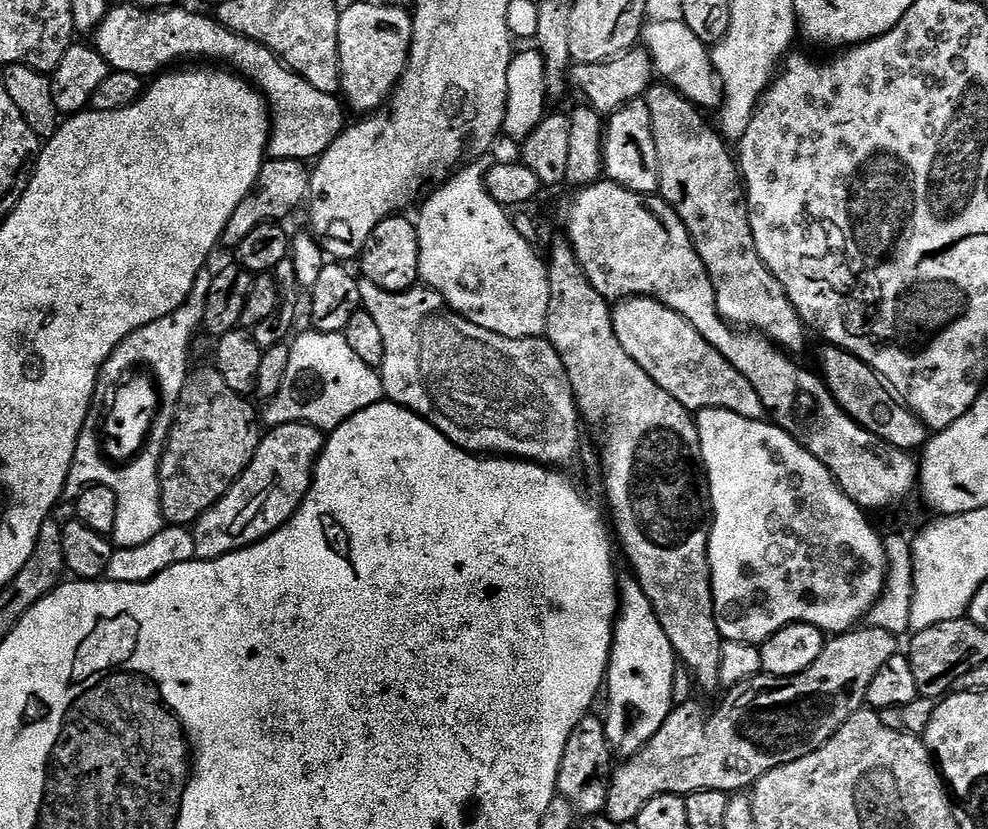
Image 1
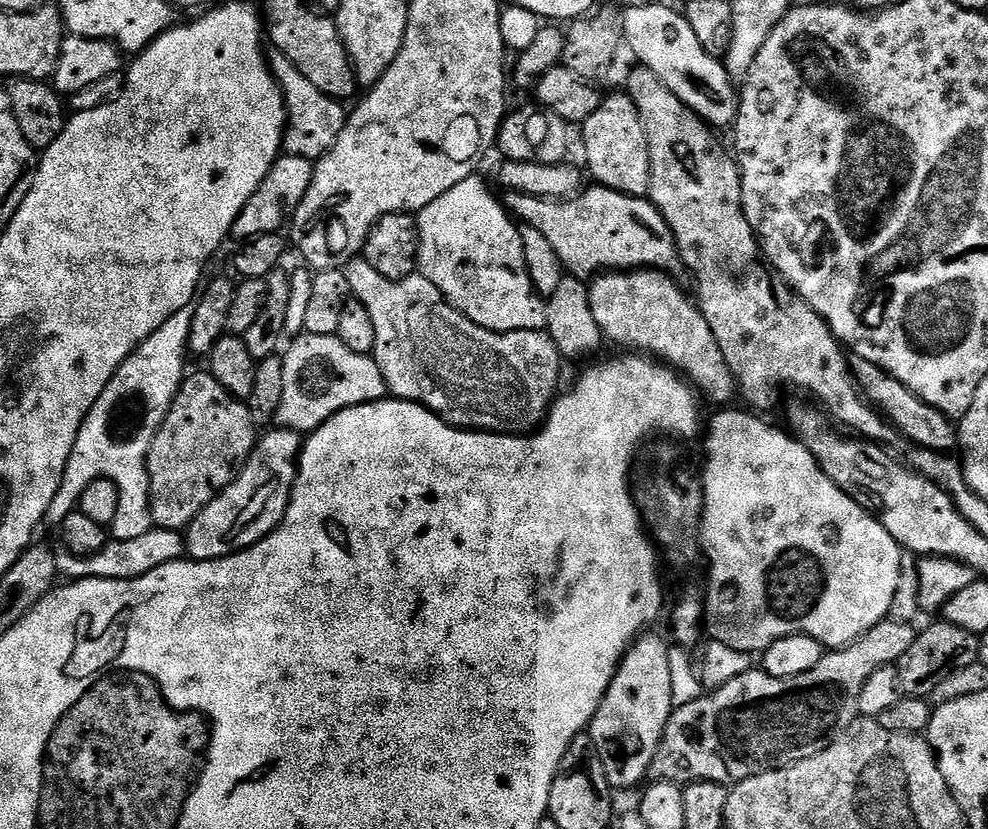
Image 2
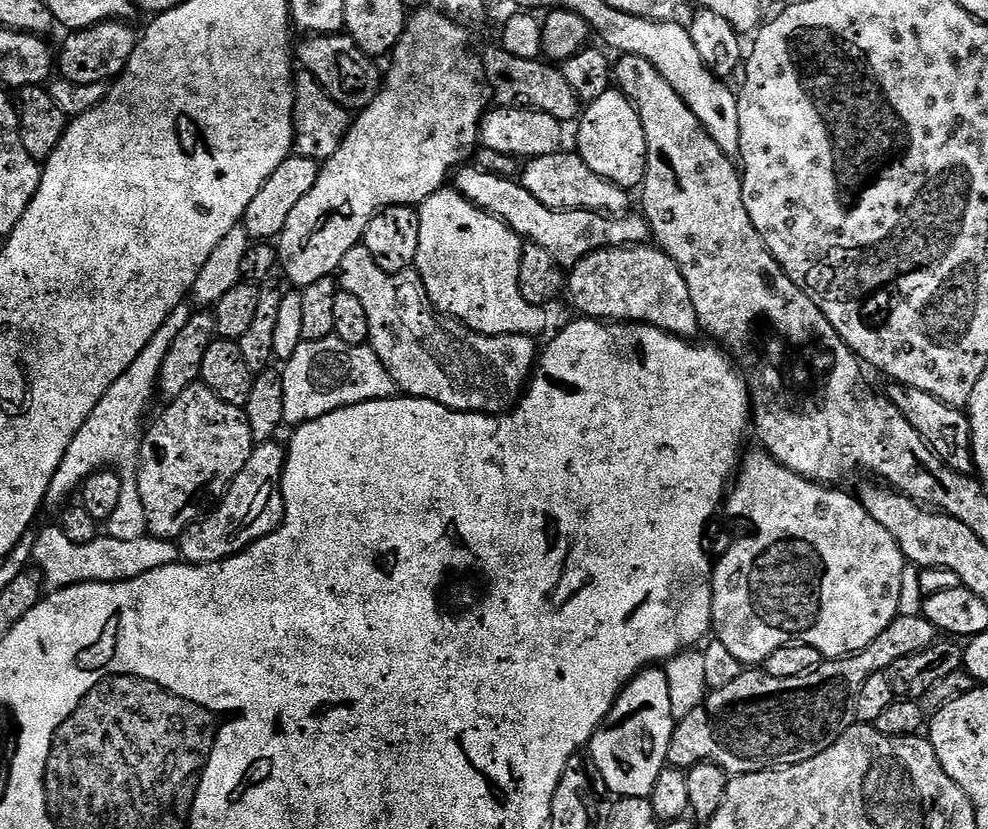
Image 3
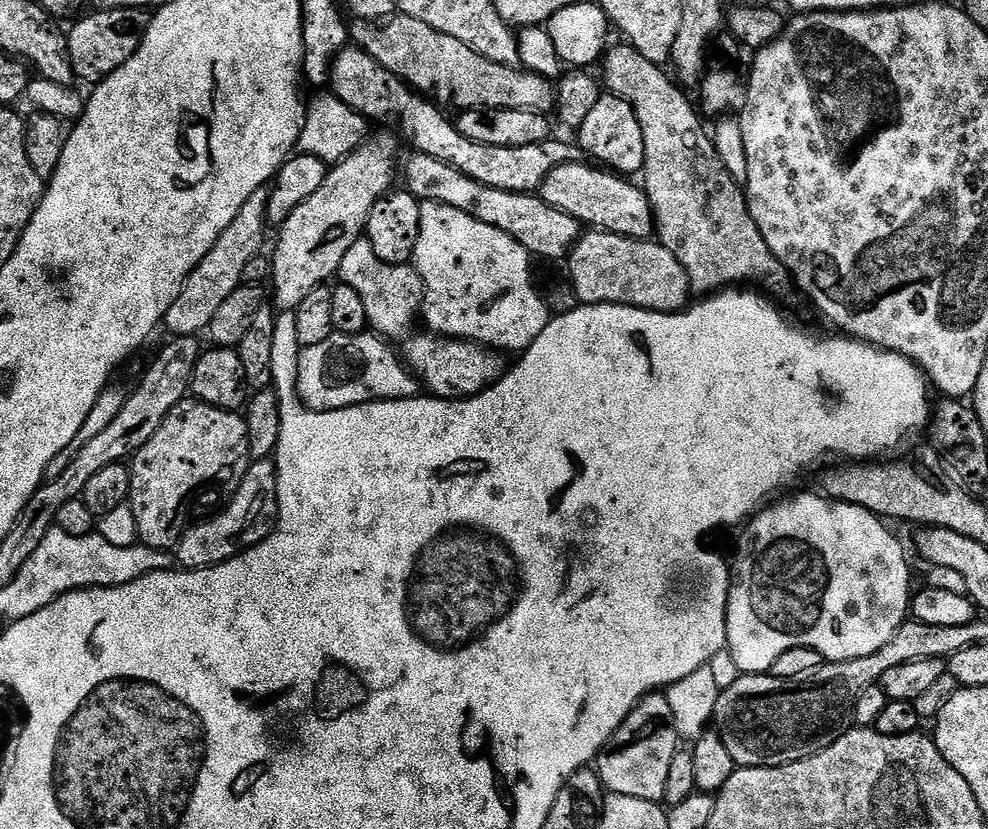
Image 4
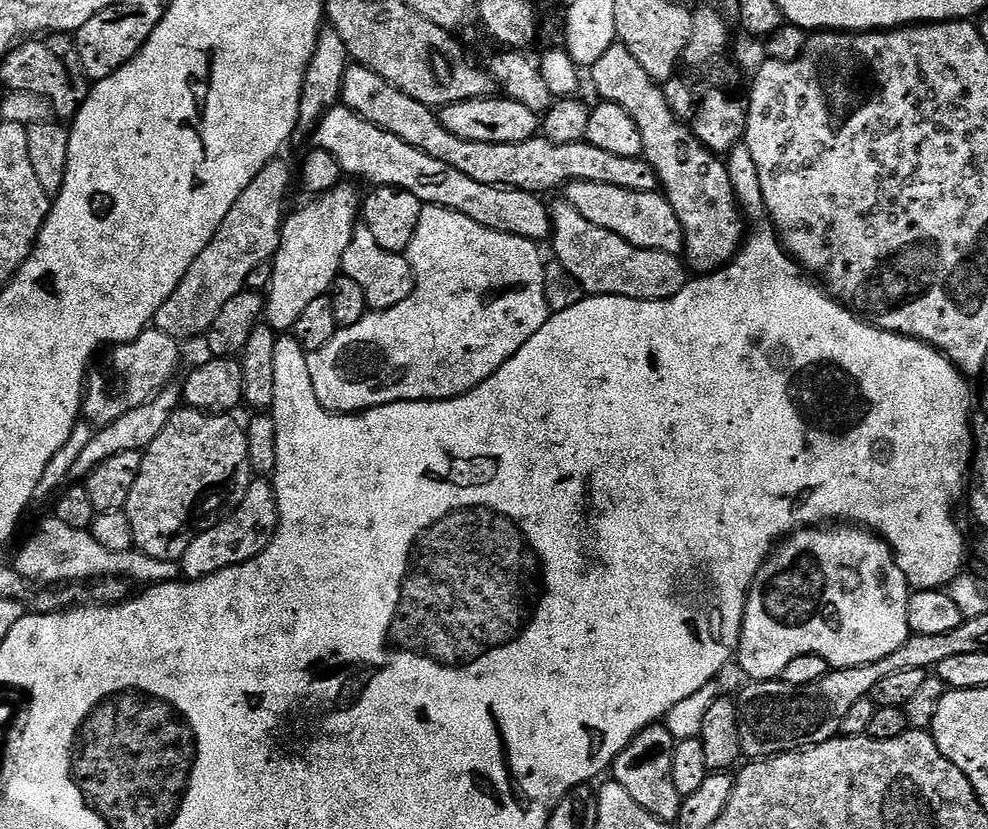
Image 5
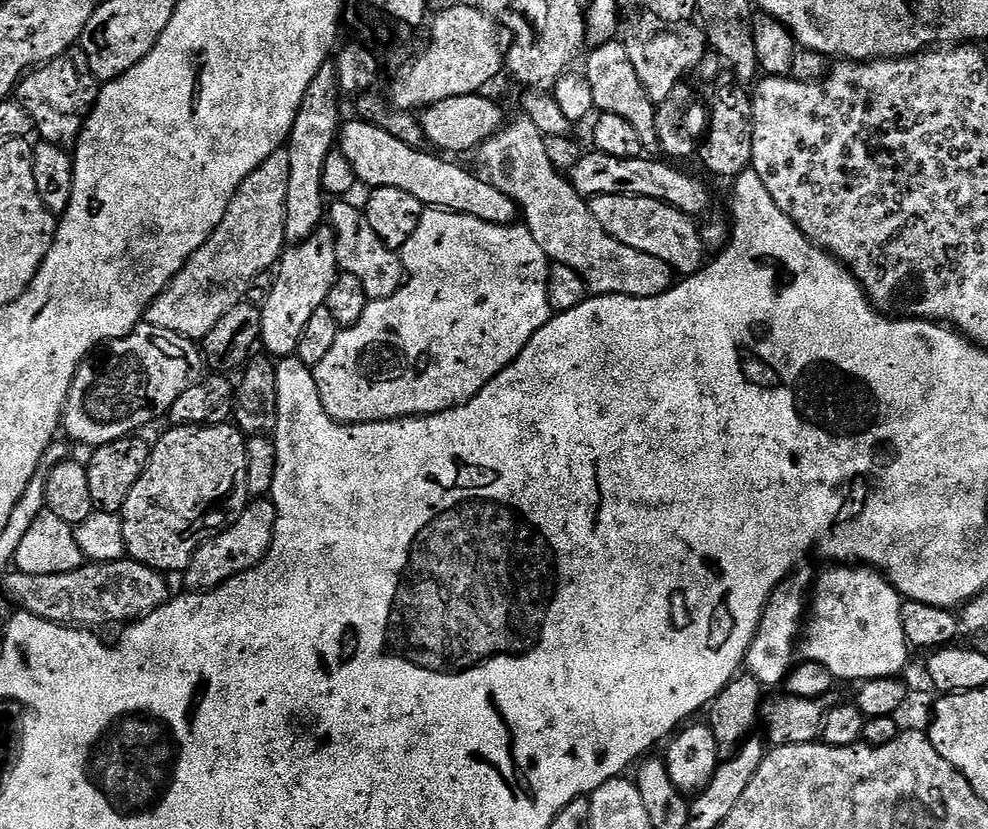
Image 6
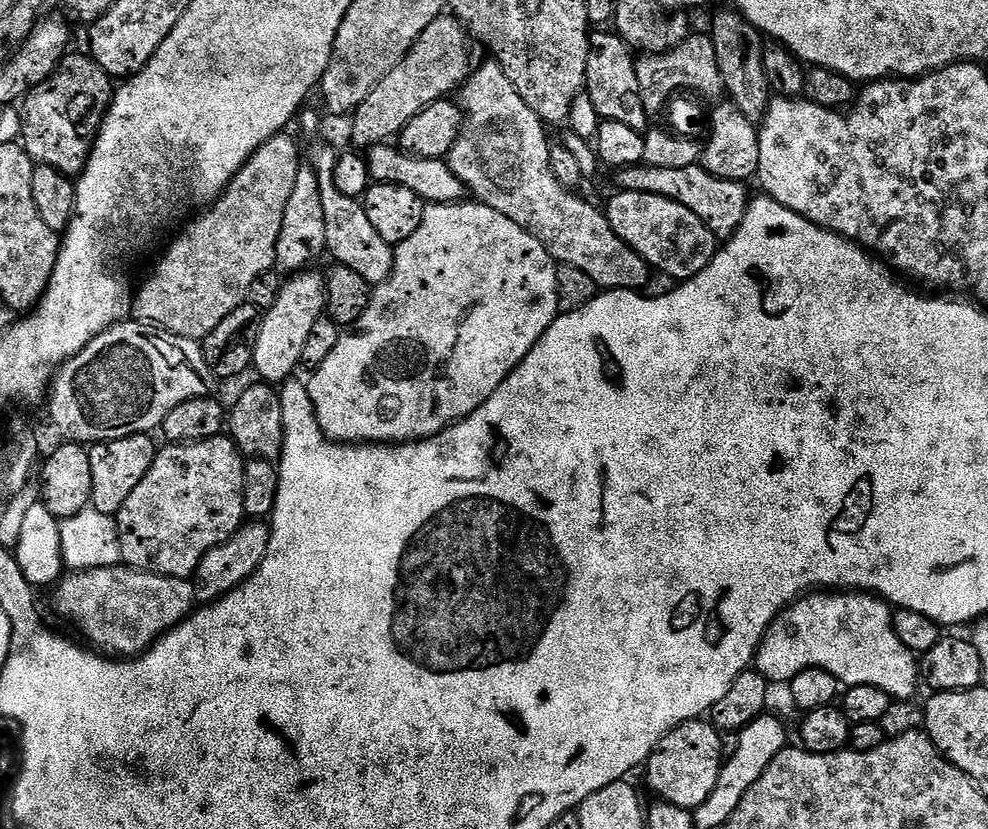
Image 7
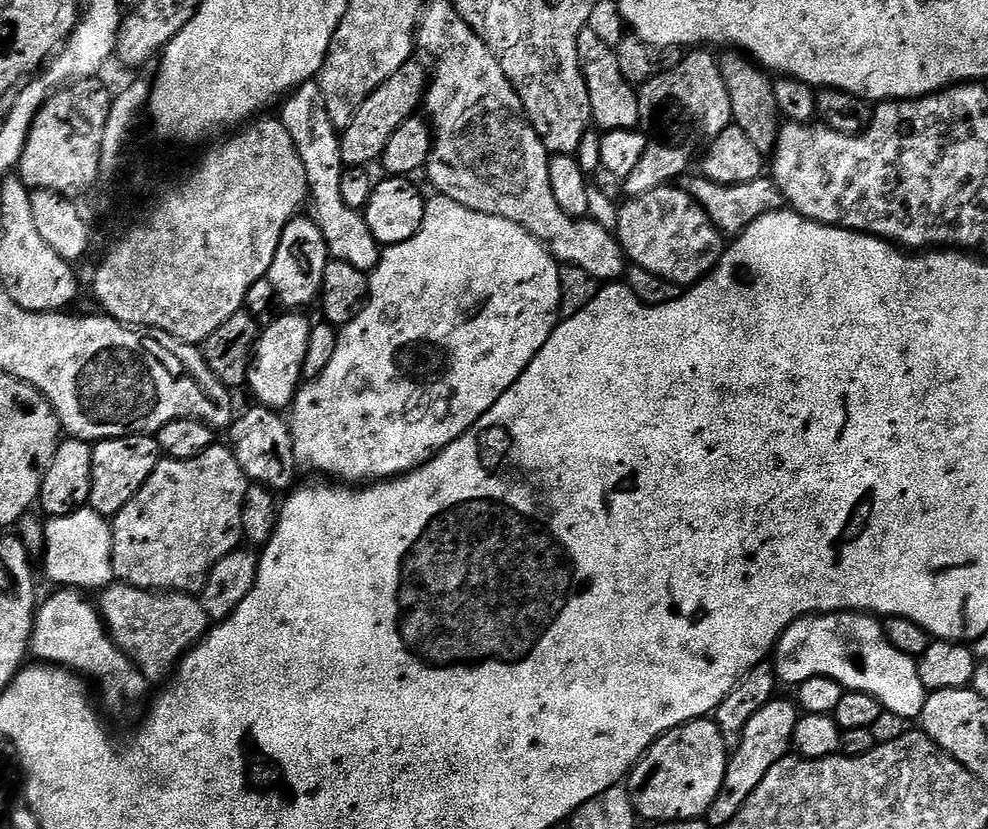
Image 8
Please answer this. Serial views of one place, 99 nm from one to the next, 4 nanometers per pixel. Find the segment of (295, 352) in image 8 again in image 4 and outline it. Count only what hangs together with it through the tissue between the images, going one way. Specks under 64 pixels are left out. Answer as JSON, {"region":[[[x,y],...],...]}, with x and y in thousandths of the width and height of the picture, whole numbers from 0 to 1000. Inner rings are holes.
{"region":[[[378,163],[376,166],[369,168],[368,172],[360,179],[358,182],[351,188],[348,193],[344,194],[343,198],[335,199],[330,220],[326,220],[326,224],[322,224],[322,229],[319,234],[314,234],[314,239],[310,239],[310,244],[306,244],[306,248],[302,248],[302,253],[298,253],[294,258],[294,263],[289,263],[289,268],[282,271],[281,280],[283,286],[279,290],[279,305],[274,305],[274,337],[273,345],[279,351],[279,367],[278,370],[283,374],[298,374],[306,364],[306,359],[310,359],[310,355],[314,355],[314,350],[331,344],[332,337],[335,333],[339,334],[344,326],[344,317],[346,311],[350,311],[350,302],[354,302],[354,297],[358,297],[358,292],[365,288],[369,283],[372,273],[372,259],[374,253],[379,248],[381,241],[386,241],[392,232],[398,230],[399,222],[397,216],[401,212],[401,169],[397,164],[381,164]]]}

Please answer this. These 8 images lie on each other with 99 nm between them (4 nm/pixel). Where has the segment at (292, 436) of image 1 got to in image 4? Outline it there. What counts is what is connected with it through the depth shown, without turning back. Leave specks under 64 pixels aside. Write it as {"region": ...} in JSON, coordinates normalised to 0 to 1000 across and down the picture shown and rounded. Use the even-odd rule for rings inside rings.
{"region":[[[274,554],[252,559],[251,571],[234,595],[235,604],[228,610],[227,618],[216,627],[195,631],[184,644],[182,655],[176,662],[176,676],[183,686],[215,685],[233,673],[264,656],[278,638],[279,625],[283,615],[279,595],[279,561]]]}

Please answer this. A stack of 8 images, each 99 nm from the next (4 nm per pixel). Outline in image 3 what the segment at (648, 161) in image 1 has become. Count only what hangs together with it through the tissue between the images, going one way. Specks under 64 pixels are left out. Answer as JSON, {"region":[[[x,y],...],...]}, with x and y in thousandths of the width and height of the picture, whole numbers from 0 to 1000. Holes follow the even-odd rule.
{"region":[[[616,109],[613,113],[609,113],[609,118],[598,121],[594,129],[588,134],[582,154],[582,182],[586,183],[589,195],[593,195],[593,200],[597,200],[597,205],[601,205],[601,210],[613,215],[618,222],[623,222],[633,229],[647,228],[651,223],[654,195],[656,194],[656,172],[644,127],[631,111]]]}

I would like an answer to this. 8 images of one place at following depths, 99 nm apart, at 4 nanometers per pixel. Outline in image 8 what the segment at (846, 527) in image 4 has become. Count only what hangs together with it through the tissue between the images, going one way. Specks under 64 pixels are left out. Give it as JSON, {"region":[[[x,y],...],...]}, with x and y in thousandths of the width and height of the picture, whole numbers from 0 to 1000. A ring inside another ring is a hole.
{"region":[[[835,738],[813,743],[811,748],[806,748],[791,764],[783,783],[783,796],[784,791],[783,814],[790,826],[809,828],[825,815],[840,818],[851,825],[857,834],[881,837],[891,848],[894,858],[905,861],[909,866],[920,871],[927,871],[931,867],[937,831],[929,818],[927,796],[905,784],[905,779],[901,779],[901,774],[895,767],[894,752],[880,739]]]}

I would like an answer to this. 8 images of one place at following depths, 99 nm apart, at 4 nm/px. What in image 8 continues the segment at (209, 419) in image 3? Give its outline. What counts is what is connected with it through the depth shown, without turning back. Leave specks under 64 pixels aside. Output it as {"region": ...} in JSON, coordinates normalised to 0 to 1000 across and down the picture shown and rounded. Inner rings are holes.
{"region":[[[223,533],[216,534],[196,552],[163,554],[140,596],[112,624],[114,696],[122,704],[149,709],[151,714],[197,715],[211,698],[212,688],[244,660],[245,601],[252,586],[234,539],[227,537],[226,540]]]}

